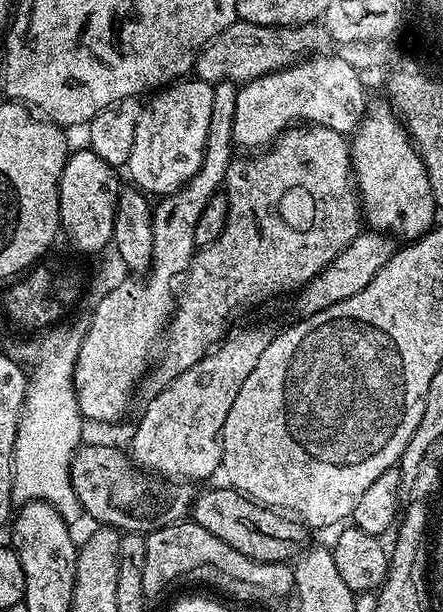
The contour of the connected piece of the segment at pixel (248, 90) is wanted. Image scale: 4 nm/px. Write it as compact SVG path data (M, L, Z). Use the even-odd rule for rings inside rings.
M316 54L306 60L300 60L290 68L284 68L278 72L272 72L266 76L260 76L238 87L235 98L235 130L233 142L238 149L253 148L249 150L261 150L273 143L286 128L297 126L304 122L306 125L318 124L342 134L356 132L361 117L367 111L367 99L365 100L365 88L361 85L362 73L353 68L339 54Z

